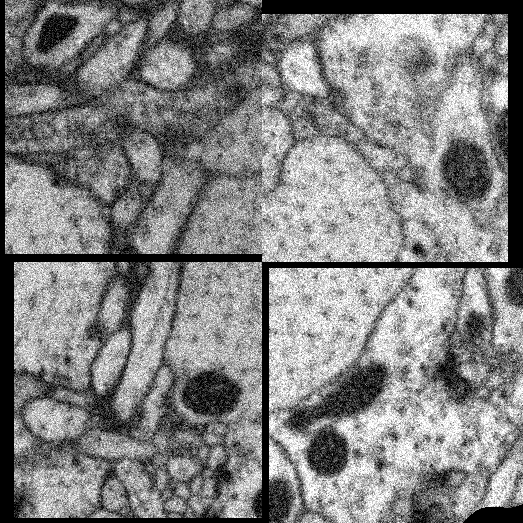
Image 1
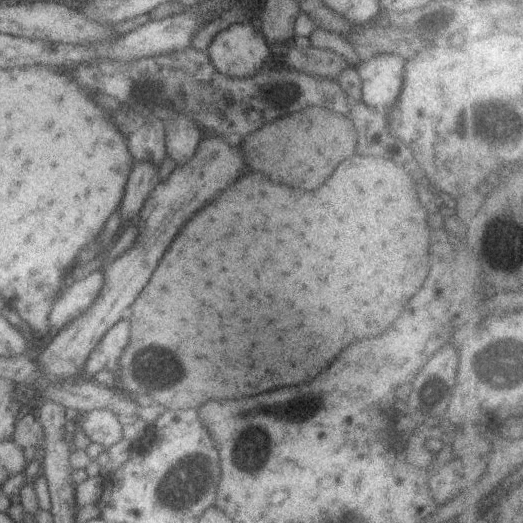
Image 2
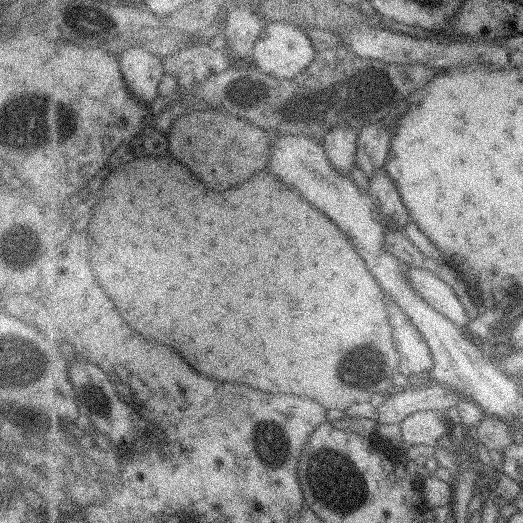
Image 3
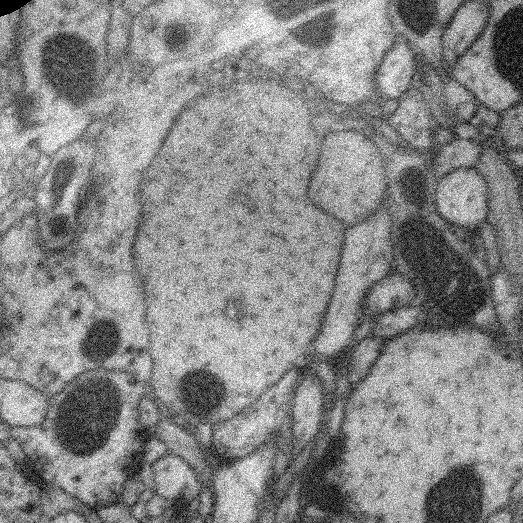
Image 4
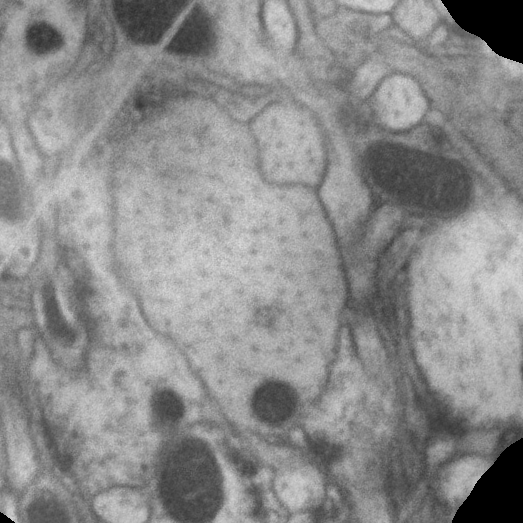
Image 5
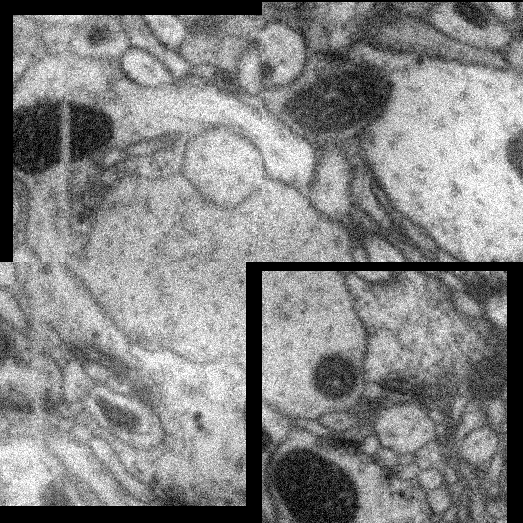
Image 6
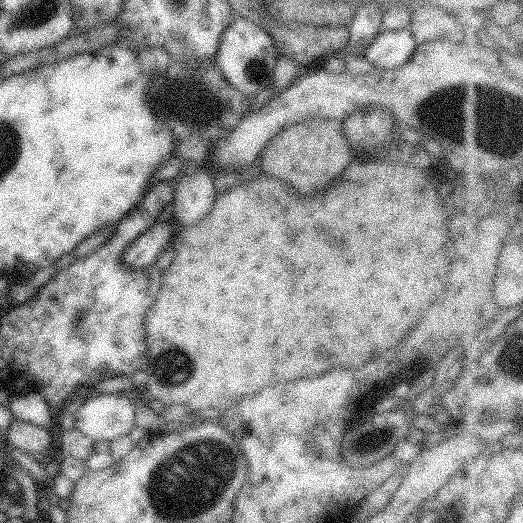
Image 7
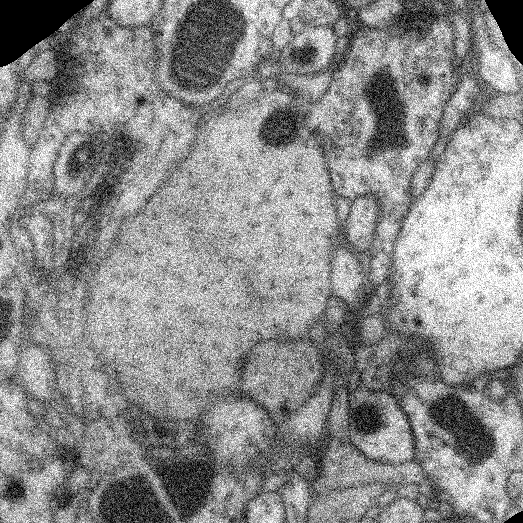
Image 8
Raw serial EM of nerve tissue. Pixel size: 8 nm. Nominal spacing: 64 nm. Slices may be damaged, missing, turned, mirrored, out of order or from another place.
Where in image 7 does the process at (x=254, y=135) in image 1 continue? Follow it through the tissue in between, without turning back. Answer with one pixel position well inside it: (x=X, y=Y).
(x=310, y=155)

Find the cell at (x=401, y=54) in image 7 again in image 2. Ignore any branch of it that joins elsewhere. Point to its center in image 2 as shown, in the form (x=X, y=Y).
(x=383, y=75)

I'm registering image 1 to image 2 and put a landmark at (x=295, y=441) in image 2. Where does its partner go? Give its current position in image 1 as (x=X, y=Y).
(x=363, y=424)

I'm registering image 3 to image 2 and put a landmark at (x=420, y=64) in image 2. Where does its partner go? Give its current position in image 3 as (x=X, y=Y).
(x=102, y=64)

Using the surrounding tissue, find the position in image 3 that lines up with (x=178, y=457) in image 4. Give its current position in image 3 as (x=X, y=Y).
(x=408, y=414)

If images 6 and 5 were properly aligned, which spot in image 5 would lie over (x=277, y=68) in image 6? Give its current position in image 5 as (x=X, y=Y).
(x=389, y=114)

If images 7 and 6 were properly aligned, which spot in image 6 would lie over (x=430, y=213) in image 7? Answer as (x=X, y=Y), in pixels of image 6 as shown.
(x=104, y=227)

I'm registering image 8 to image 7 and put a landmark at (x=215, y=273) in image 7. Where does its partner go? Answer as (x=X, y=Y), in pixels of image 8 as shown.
(x=295, y=227)

